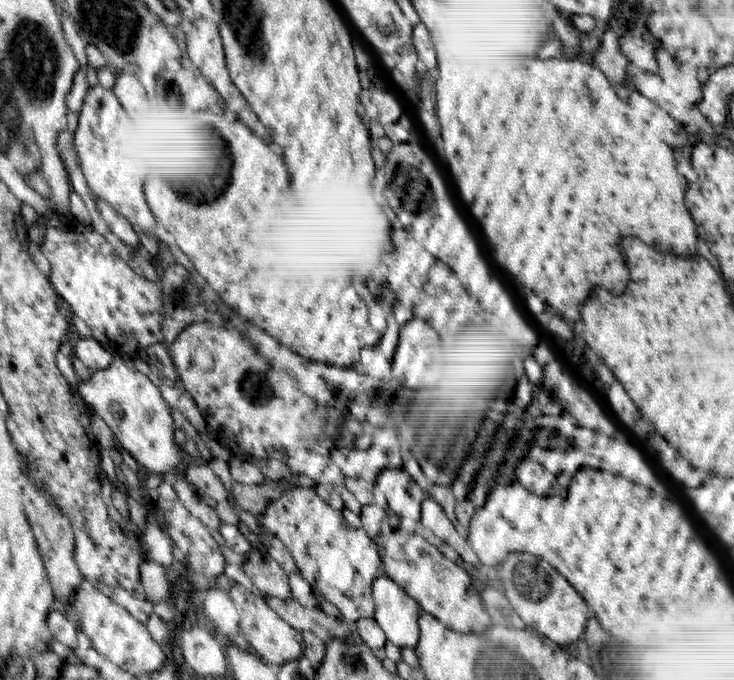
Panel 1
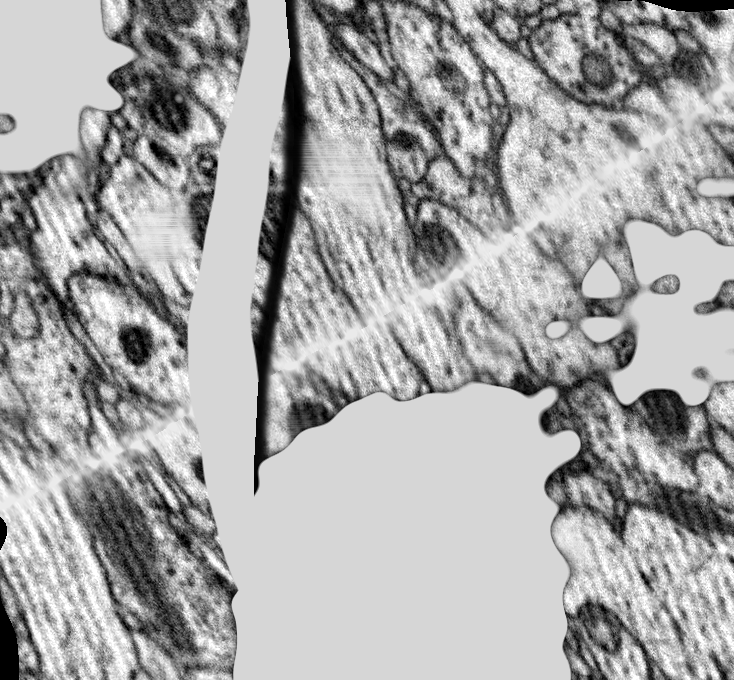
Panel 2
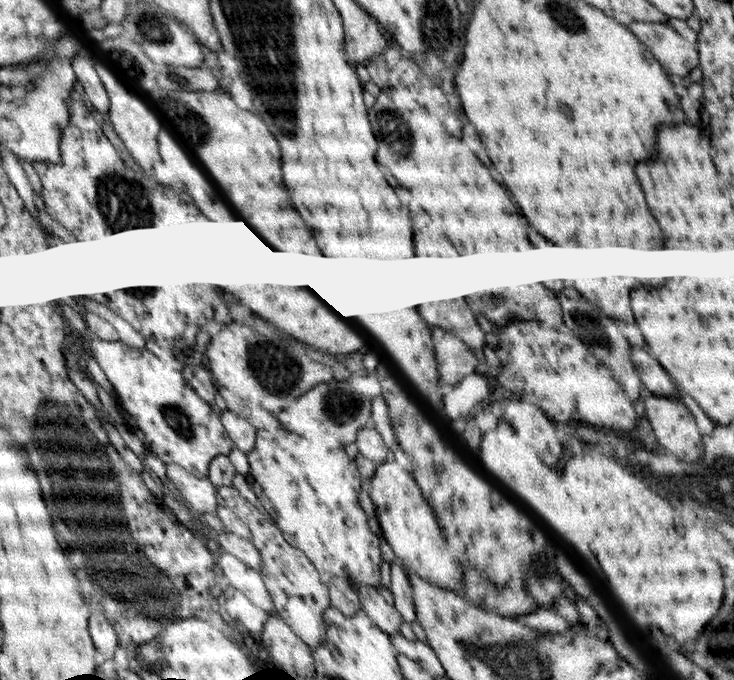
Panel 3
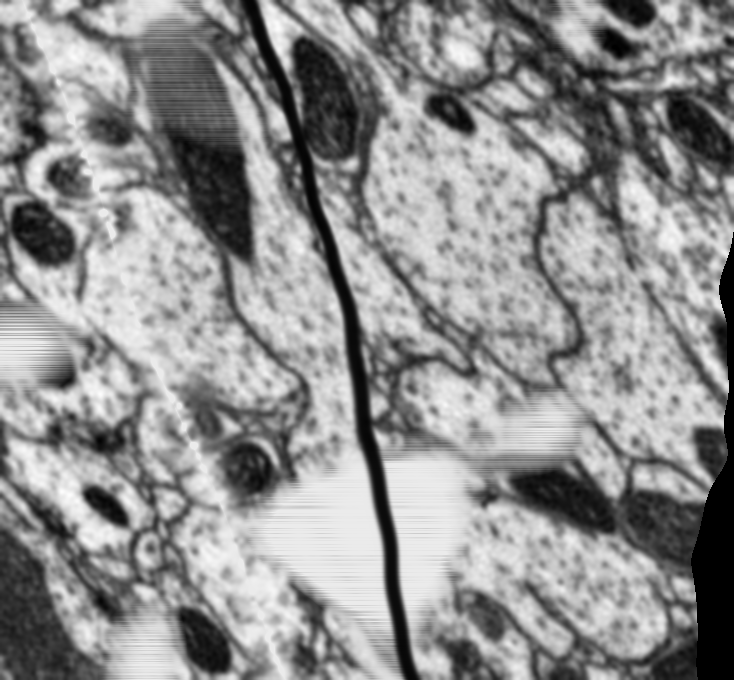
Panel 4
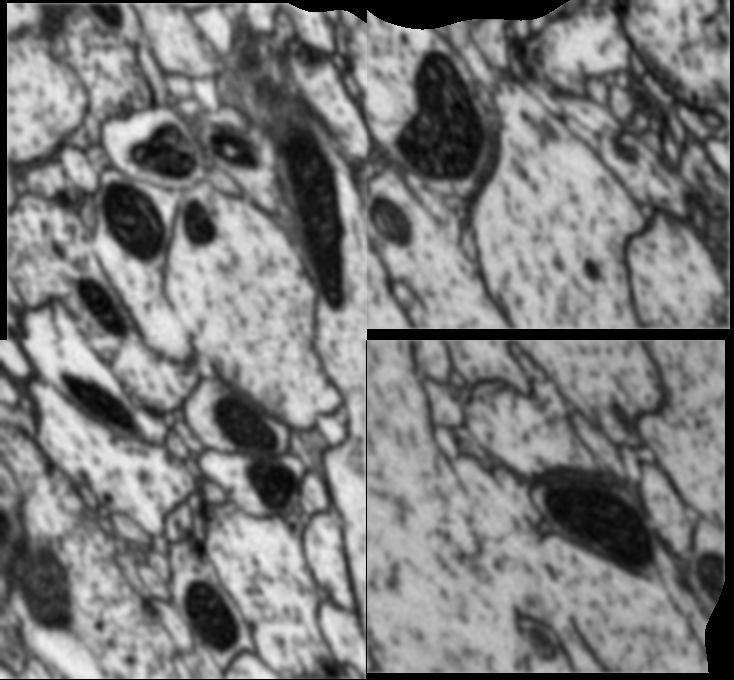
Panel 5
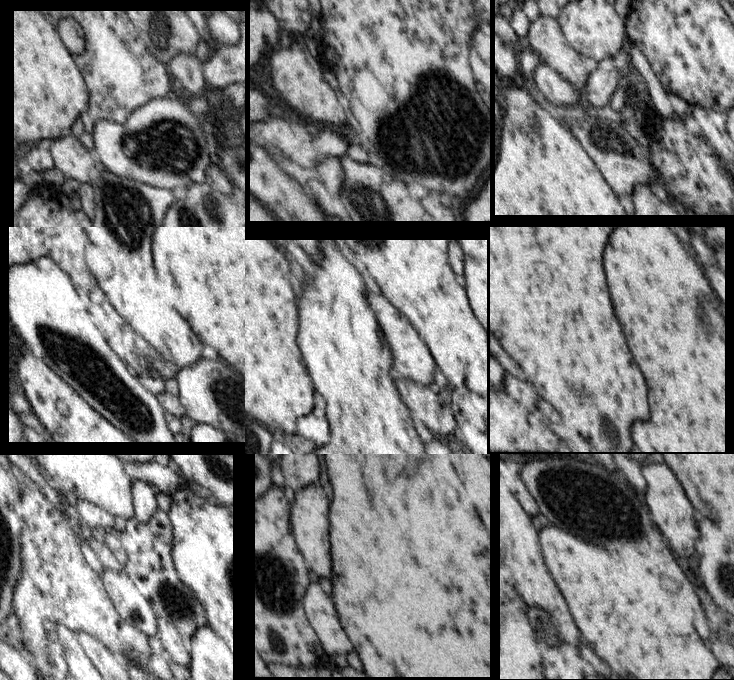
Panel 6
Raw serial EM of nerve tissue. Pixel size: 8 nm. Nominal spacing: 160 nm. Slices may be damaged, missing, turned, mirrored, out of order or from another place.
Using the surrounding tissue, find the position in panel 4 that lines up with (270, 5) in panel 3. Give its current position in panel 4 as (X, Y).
(190, 88)

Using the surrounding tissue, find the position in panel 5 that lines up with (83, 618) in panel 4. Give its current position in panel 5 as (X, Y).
(103, 584)

